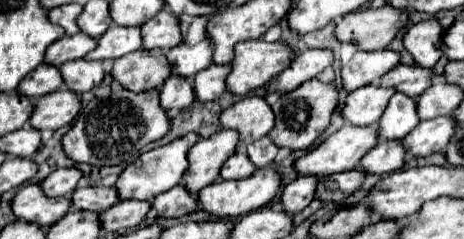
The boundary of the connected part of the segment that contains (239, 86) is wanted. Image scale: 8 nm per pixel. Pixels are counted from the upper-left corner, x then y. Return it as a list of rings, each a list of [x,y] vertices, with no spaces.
[[[263,39],[241,41],[235,45],[233,71],[227,77],[227,89],[235,95],[247,95],[283,73],[293,57],[295,53],[287,43],[267,43]]]

